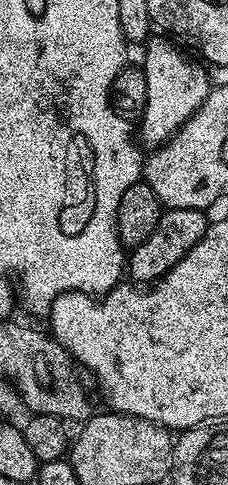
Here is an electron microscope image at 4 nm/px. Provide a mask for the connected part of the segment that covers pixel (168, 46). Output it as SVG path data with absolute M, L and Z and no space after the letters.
M150 37L143 46L145 49L143 69L147 76L147 104L139 119L141 125L139 138L144 145L146 142L149 148L156 148L162 142L166 142L205 103L211 89L210 75L206 67L200 61L192 62L184 54L186 51L172 37L161 37L165 38Z

